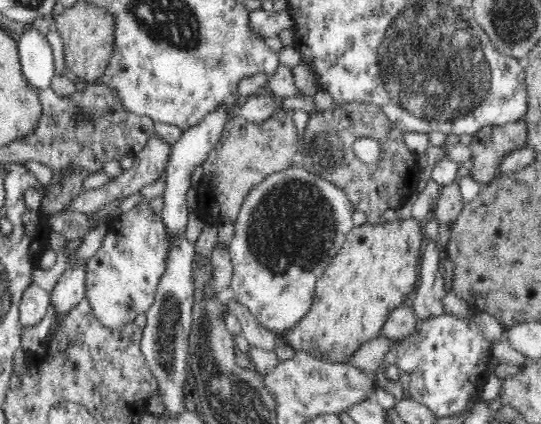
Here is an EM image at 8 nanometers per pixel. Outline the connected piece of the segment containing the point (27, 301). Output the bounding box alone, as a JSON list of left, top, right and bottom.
[19,284,50,329]

